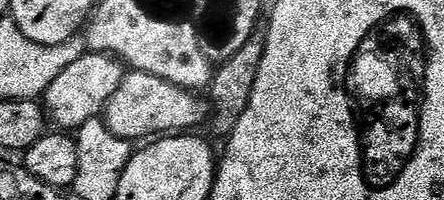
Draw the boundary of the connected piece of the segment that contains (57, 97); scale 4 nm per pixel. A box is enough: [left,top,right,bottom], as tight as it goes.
[43,53,126,129]

